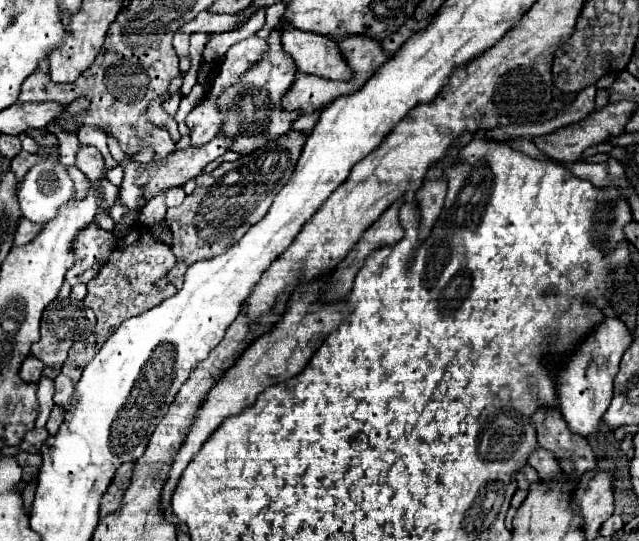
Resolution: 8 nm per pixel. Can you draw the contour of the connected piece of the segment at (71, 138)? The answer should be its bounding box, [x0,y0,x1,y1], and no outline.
[47,122,79,166]

